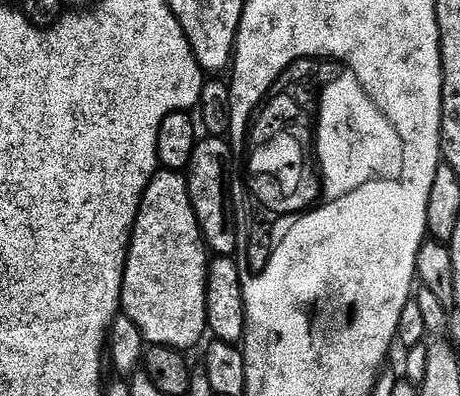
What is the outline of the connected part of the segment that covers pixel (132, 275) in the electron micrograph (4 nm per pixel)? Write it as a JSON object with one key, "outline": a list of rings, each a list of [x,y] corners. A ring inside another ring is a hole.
{"outline":[[[176,170],[157,171],[144,191],[140,202],[140,213],[135,226],[132,227],[132,245],[128,247],[128,261],[124,267],[124,285],[120,291],[122,312],[134,320],[149,345],[173,350],[185,350],[184,348],[192,350],[197,347],[194,336],[174,336],[174,334],[198,334],[198,332],[204,332],[202,326],[209,326],[208,314],[162,314],[162,312],[156,312],[156,298],[160,298],[160,280],[162,280],[160,278],[160,244],[184,244],[184,246],[180,246],[180,272],[184,266],[184,272],[188,276],[196,276],[194,282],[200,282],[202,272],[209,272],[210,258],[202,258],[201,246],[198,246],[200,224],[194,224],[195,216],[196,210],[192,205],[192,194],[188,189],[188,176]]]}

